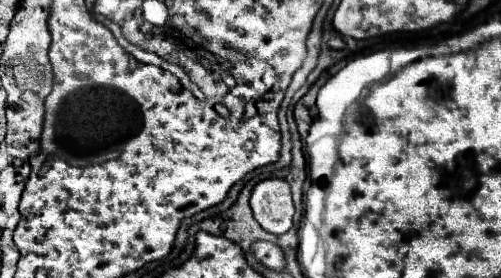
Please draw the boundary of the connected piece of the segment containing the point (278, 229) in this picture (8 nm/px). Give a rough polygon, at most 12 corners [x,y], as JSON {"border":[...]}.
{"border":[[286,179],[254,185],[250,207],[268,233],[292,227],[294,203]]}

